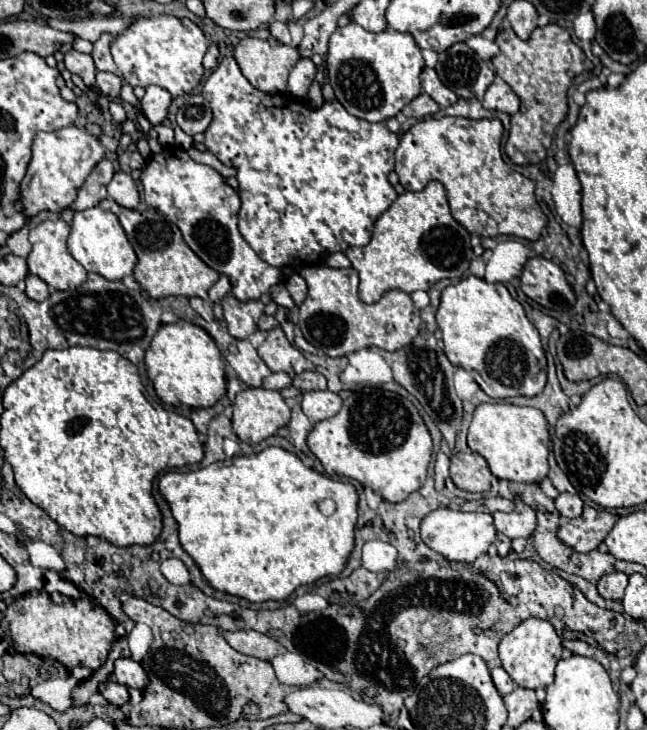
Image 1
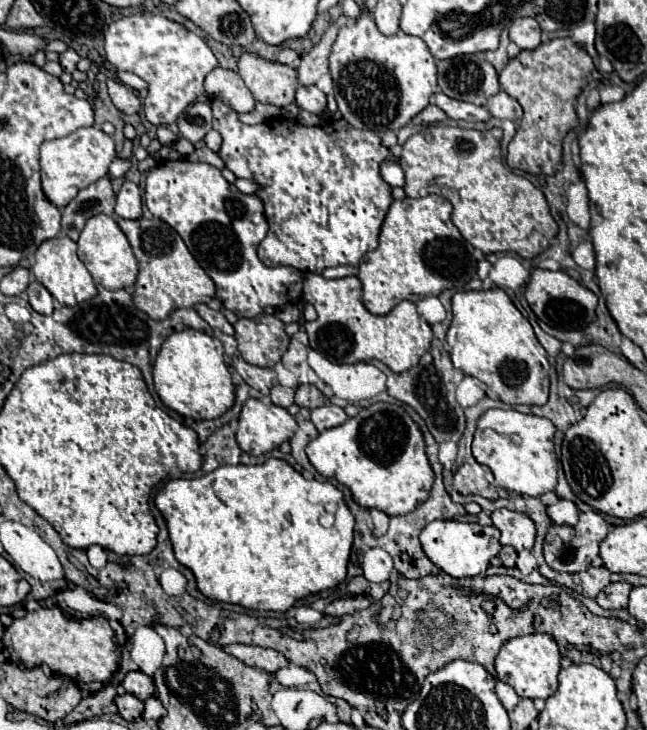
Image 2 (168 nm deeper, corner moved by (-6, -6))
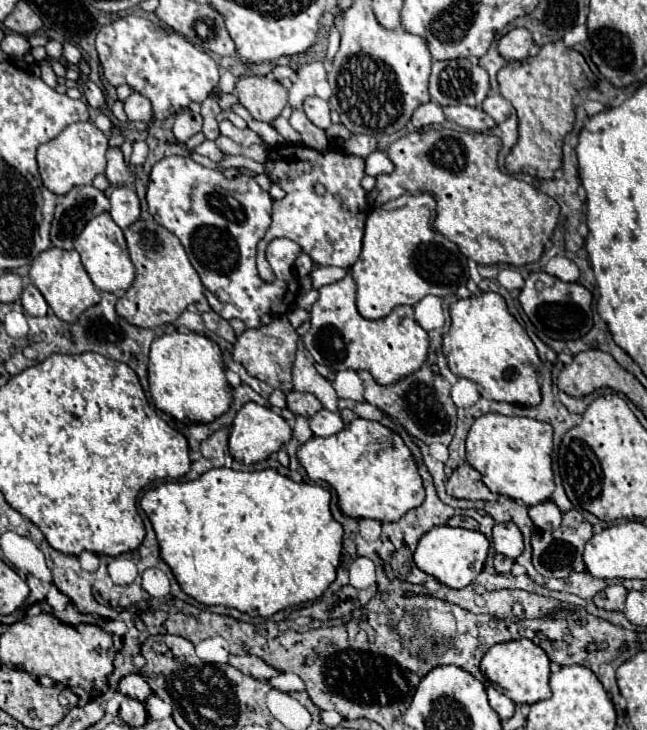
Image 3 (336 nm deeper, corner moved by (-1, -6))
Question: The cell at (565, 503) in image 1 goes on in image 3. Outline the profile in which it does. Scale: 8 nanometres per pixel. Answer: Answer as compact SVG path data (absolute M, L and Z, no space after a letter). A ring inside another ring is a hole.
M541 502L535 506L529 506L529 518L539 530L553 530L561 526L561 510L551 502Z

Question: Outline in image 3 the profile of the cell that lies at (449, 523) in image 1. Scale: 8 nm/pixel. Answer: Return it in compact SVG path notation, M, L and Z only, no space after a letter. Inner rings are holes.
M437 526L419 540L417 550L413 554L413 562L419 570L437 578L441 584L461 590L461 588L469 586L477 578L477 574L483 570L487 550L489 550L489 540L477 530Z

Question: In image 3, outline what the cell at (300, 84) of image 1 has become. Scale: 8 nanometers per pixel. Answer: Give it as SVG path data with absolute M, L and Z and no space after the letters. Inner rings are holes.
M309 98L303 104L303 112L307 114L307 118L317 126L327 130L331 126L331 116L329 116L329 104L321 98Z

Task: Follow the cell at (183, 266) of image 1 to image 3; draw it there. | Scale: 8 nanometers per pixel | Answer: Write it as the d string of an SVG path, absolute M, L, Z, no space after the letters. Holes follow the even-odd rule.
M155 220L135 222L123 230L129 246L129 256L135 264L133 286L117 300L115 310L129 324L139 328L155 328L161 324L175 322L189 304L203 300L203 284L191 266L181 242L169 230L165 230Z

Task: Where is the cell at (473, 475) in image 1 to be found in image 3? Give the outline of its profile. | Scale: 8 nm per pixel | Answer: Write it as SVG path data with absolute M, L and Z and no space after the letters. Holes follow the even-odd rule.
M461 464L451 478L447 480L447 494L455 498L465 498L465 500L497 500L497 496L483 484L481 474L469 466Z

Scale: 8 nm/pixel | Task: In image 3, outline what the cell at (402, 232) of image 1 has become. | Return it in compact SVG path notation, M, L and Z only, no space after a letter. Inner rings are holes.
M427 192L423 194L403 194L379 208L373 208L365 220L365 234L363 234L363 250L359 260L353 264L353 278L357 284L357 310L367 320L385 318L393 308L399 304L413 306L421 298L433 296L453 296L459 286L469 280L467 258L461 256L459 248L445 240L439 232L431 228L431 220L435 214L435 198Z

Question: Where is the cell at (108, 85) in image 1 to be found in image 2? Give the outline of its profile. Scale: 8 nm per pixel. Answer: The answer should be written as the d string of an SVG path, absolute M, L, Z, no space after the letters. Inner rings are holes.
M106 78L104 82L108 86L108 94L110 94L114 106L120 112L124 112L124 114L136 114L140 110L140 98L132 90L128 90L124 84L120 84L120 82L112 80L112 78Z

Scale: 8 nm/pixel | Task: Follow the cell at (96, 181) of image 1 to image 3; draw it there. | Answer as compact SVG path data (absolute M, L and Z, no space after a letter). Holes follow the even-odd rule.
M75 186L67 194L57 198L55 218L51 224L51 242L55 248L71 250L75 238L81 234L85 224L105 212L109 200L105 192L95 186Z

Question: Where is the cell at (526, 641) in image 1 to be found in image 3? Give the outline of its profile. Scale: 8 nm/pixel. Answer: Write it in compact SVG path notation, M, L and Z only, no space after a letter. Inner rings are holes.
M511 640L495 644L487 650L481 660L481 672L497 686L501 692L511 698L515 704L535 704L551 696L549 688L549 658L545 652L535 646L531 640Z

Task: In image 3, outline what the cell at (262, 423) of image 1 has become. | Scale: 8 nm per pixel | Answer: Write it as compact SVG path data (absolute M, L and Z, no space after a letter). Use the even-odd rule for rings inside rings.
M247 402L233 420L231 434L229 434L229 452L237 462L253 464L253 462L267 460L273 452L279 452L289 440L291 440L291 428L283 420L283 416L279 416L271 408L259 406L255 402Z

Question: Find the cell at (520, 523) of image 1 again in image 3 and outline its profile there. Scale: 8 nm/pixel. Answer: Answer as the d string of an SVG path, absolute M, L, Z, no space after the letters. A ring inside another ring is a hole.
M513 522L495 524L495 528L493 528L493 546L499 554L515 560L523 552L523 536Z

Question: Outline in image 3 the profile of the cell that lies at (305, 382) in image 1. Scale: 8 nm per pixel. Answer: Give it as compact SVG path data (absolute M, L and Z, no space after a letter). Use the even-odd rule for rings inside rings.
M291 390L291 392L287 394L287 408L289 408L293 414L297 414L297 416L309 418L309 416L317 414L323 406L321 406L321 402L319 402L313 394Z

